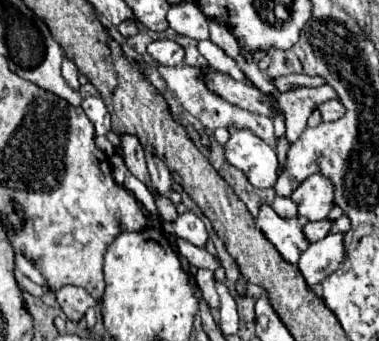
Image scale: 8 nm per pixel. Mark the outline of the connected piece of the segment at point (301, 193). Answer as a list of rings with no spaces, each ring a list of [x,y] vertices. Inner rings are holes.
[[[312,174],[292,192],[292,200],[298,206],[298,216],[322,220],[334,206],[334,184],[324,174]]]

